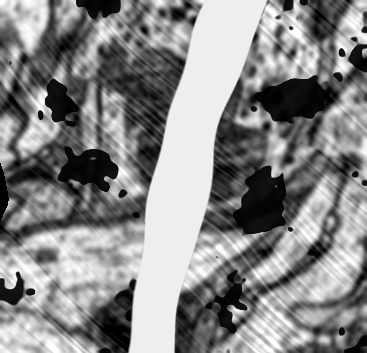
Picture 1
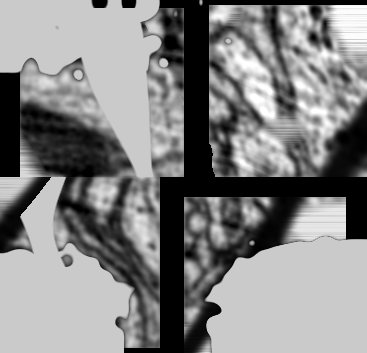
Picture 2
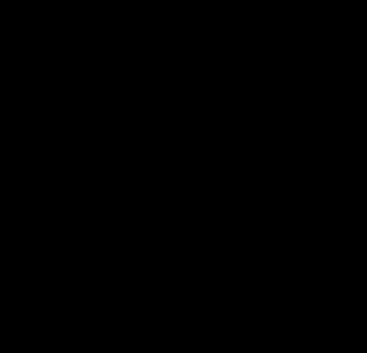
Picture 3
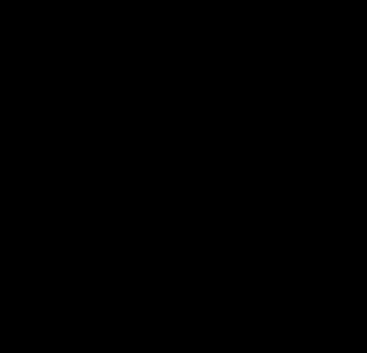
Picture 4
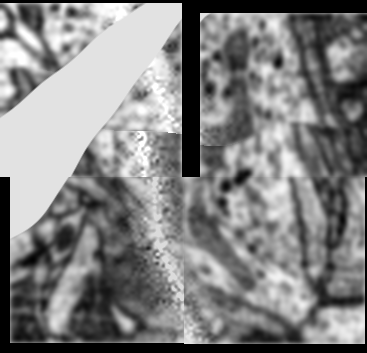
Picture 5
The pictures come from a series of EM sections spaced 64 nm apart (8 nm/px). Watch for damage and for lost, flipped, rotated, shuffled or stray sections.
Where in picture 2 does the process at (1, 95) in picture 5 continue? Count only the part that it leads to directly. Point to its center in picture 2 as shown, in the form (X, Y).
(234, 55)

